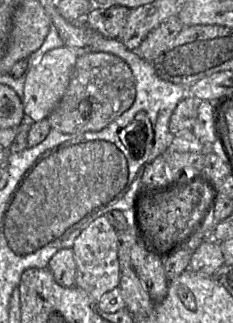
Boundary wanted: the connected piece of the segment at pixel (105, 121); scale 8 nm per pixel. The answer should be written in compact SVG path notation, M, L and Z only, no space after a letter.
M88 52L78 57L67 90L47 119L53 129L65 134L100 131L128 110L135 97L133 73L122 58L107 52Z

